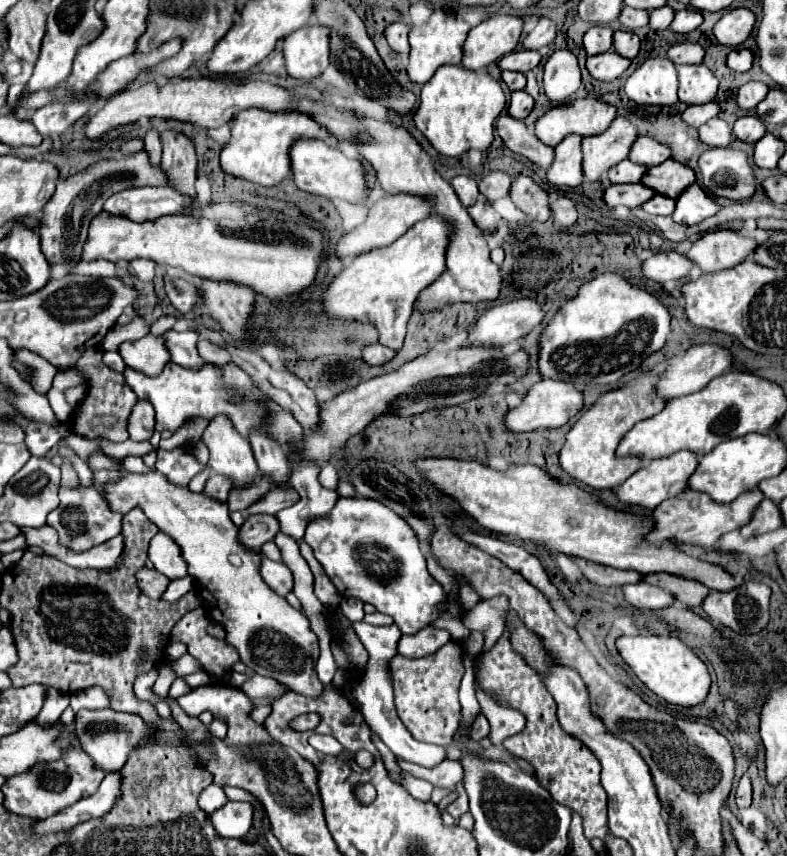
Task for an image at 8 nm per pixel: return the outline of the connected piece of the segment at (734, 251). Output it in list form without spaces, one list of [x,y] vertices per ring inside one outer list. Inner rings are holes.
[[[719,228],[701,236],[685,256],[695,262],[701,272],[715,272],[737,266],[751,256],[757,244],[755,238],[743,236],[739,230]]]

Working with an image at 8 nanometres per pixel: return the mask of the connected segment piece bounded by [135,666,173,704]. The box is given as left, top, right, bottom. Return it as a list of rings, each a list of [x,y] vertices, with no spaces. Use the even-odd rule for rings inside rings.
[[[151,668],[147,674],[141,674],[141,676],[137,676],[137,680],[135,680],[135,696],[139,698],[139,700],[147,700],[147,702],[159,702],[159,700],[163,700],[163,702],[171,702],[173,698],[171,696],[165,696],[165,698],[159,698],[155,692],[153,692],[153,685],[158,678],[158,669]]]

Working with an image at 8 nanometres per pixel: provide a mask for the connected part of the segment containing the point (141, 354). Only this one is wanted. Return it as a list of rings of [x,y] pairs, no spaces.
[[[147,334],[135,342],[123,342],[119,354],[127,362],[129,368],[145,372],[147,376],[157,376],[167,362],[171,362],[171,354],[163,346],[163,336]]]

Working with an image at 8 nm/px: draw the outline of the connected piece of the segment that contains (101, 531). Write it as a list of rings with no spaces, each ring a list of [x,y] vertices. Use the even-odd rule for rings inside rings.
[[[61,488],[59,490],[59,510],[51,512],[47,516],[47,524],[53,526],[59,532],[59,540],[61,544],[69,546],[75,552],[83,552],[89,550],[91,546],[103,544],[105,540],[111,540],[113,536],[117,536],[122,531],[121,514],[115,514],[107,500],[101,496],[101,492],[97,488],[77,488],[77,490],[67,490]]]

